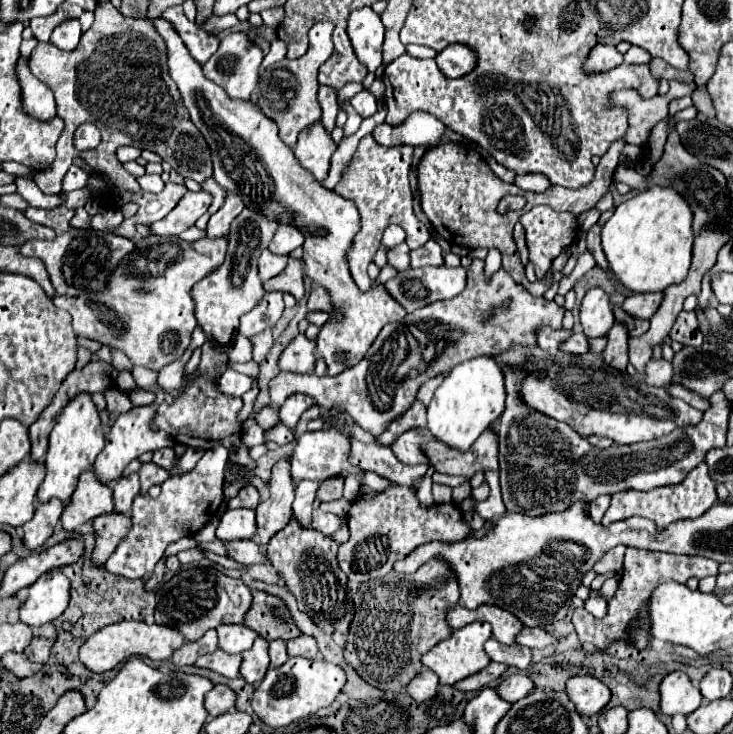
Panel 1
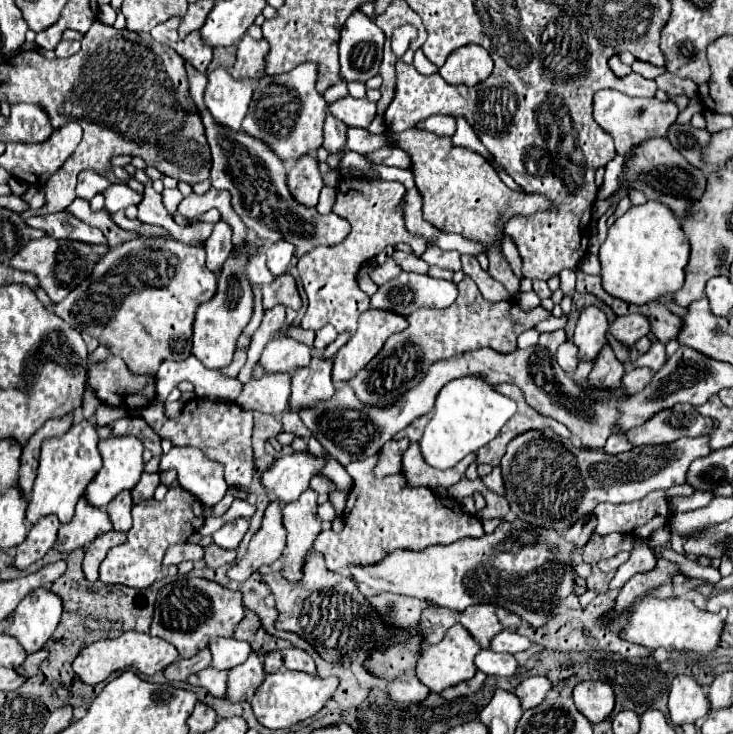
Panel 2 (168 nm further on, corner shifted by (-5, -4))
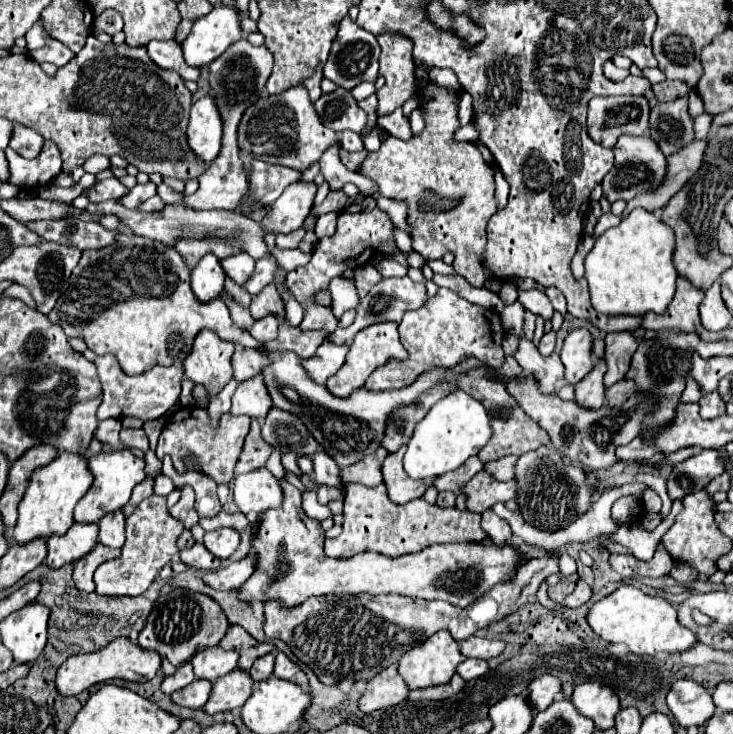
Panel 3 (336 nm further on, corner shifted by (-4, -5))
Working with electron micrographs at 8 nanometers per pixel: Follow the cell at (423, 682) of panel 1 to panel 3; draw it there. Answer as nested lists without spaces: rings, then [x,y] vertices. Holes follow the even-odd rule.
[[[378,674],[368,682],[368,688],[360,698],[358,706],[362,712],[370,714],[372,710],[380,710],[380,708],[388,708],[404,702],[408,694],[410,694],[410,688],[400,676]]]

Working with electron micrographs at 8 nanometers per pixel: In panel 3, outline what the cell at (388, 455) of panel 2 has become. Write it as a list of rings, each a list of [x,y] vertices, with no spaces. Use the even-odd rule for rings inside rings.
[[[380,448],[376,454],[370,454],[368,458],[360,460],[358,464],[352,464],[348,468],[342,468],[342,482],[360,482],[364,486],[378,486],[382,482],[382,462],[388,456],[388,450]]]

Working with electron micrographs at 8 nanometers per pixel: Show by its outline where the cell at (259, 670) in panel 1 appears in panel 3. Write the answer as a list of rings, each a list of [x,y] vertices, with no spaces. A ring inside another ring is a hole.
[[[236,668],[228,672],[224,678],[218,678],[214,682],[210,700],[206,702],[204,710],[208,714],[216,714],[216,712],[242,708],[248,696],[252,694],[252,686],[254,686],[254,680],[250,678],[250,674],[242,668]]]

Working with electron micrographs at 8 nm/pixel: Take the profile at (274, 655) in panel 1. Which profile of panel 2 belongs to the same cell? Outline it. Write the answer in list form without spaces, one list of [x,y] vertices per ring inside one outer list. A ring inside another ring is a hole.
[[[271,651],[265,655],[263,659],[263,667],[265,667],[265,673],[277,673],[283,665],[283,657],[279,651]]]

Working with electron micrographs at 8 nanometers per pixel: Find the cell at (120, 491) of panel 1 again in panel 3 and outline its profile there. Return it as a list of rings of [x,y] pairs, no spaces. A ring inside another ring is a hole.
[[[114,510],[114,512],[108,512],[100,522],[98,522],[98,528],[100,528],[100,534],[98,534],[98,540],[110,548],[120,548],[126,540],[124,536],[124,514],[122,510]]]

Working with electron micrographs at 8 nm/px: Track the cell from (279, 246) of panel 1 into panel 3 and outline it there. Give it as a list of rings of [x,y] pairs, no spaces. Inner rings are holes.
[[[270,252],[270,254],[266,254],[264,258],[256,260],[256,272],[254,272],[254,276],[244,284],[244,288],[246,288],[252,296],[258,294],[266,284],[270,284],[270,282],[274,280],[276,270],[278,270],[278,260],[276,260],[276,256]]]

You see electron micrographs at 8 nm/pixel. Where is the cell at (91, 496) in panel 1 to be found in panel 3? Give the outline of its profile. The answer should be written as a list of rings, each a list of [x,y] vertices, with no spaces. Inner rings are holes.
[[[74,522],[70,530],[62,536],[52,534],[46,540],[48,558],[46,564],[52,568],[60,568],[68,562],[76,562],[84,554],[88,554],[98,542],[98,526],[96,524],[82,524]]]

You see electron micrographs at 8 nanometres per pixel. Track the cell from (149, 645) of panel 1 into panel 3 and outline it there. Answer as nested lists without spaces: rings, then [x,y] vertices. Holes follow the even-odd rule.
[[[116,638],[108,646],[96,650],[96,652],[76,654],[76,656],[68,658],[58,670],[56,686],[58,686],[60,694],[74,696],[74,694],[80,694],[82,690],[88,690],[90,686],[94,686],[98,682],[106,682],[112,678],[124,678],[124,680],[132,680],[132,682],[152,680],[156,676],[156,672],[160,670],[160,666],[162,666],[162,656],[156,650],[140,650],[140,646],[130,642],[130,638]]]

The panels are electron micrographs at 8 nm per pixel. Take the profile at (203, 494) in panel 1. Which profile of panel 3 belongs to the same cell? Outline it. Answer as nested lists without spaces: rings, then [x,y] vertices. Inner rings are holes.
[[[152,494],[136,506],[132,516],[126,520],[126,542],[122,546],[120,558],[108,560],[98,566],[94,574],[96,592],[106,596],[140,596],[158,576],[164,564],[178,552],[176,540],[182,534],[184,524],[176,520],[166,504],[166,496]]]

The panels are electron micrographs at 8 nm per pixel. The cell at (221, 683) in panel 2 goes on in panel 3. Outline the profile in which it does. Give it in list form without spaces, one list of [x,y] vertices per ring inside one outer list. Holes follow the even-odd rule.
[[[194,680],[190,686],[184,686],[180,690],[176,690],[172,694],[172,700],[180,706],[188,706],[188,708],[202,708],[208,702],[212,690],[212,682],[208,680]]]

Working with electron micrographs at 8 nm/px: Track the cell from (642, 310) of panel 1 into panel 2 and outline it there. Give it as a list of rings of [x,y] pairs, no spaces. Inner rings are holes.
[[[625,315],[625,317],[617,317],[611,327],[609,327],[611,335],[621,341],[625,347],[633,347],[641,337],[649,335],[649,321],[645,315]]]

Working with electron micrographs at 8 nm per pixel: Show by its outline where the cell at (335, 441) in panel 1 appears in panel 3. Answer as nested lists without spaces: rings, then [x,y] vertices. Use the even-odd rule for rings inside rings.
[[[258,468],[234,478],[234,502],[246,516],[280,508],[282,500],[284,490],[280,486],[280,478],[274,478],[268,468]]]

